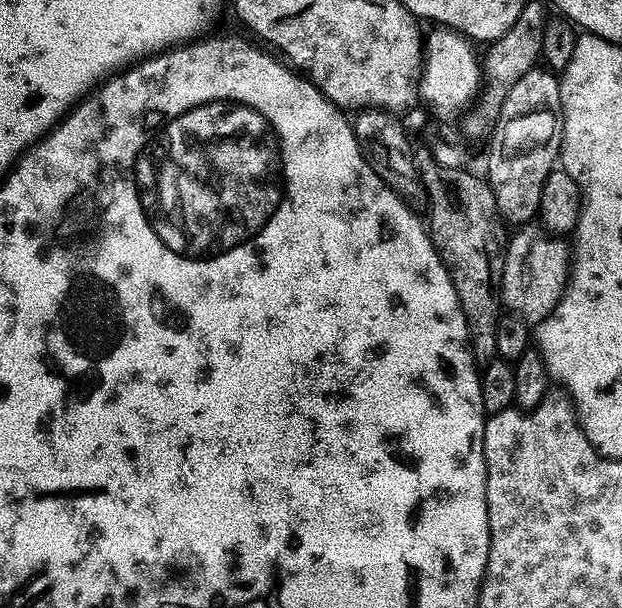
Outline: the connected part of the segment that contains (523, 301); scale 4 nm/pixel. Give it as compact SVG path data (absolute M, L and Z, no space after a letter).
M523 226L518 229L515 237L510 237L505 248L505 259L503 262L503 286L501 289L501 300L506 311L510 315L520 319L528 326L538 326L540 322L557 306L557 302L563 297L563 289L569 271L569 248L563 245L564 241L552 238L550 235L538 232L535 226Z

